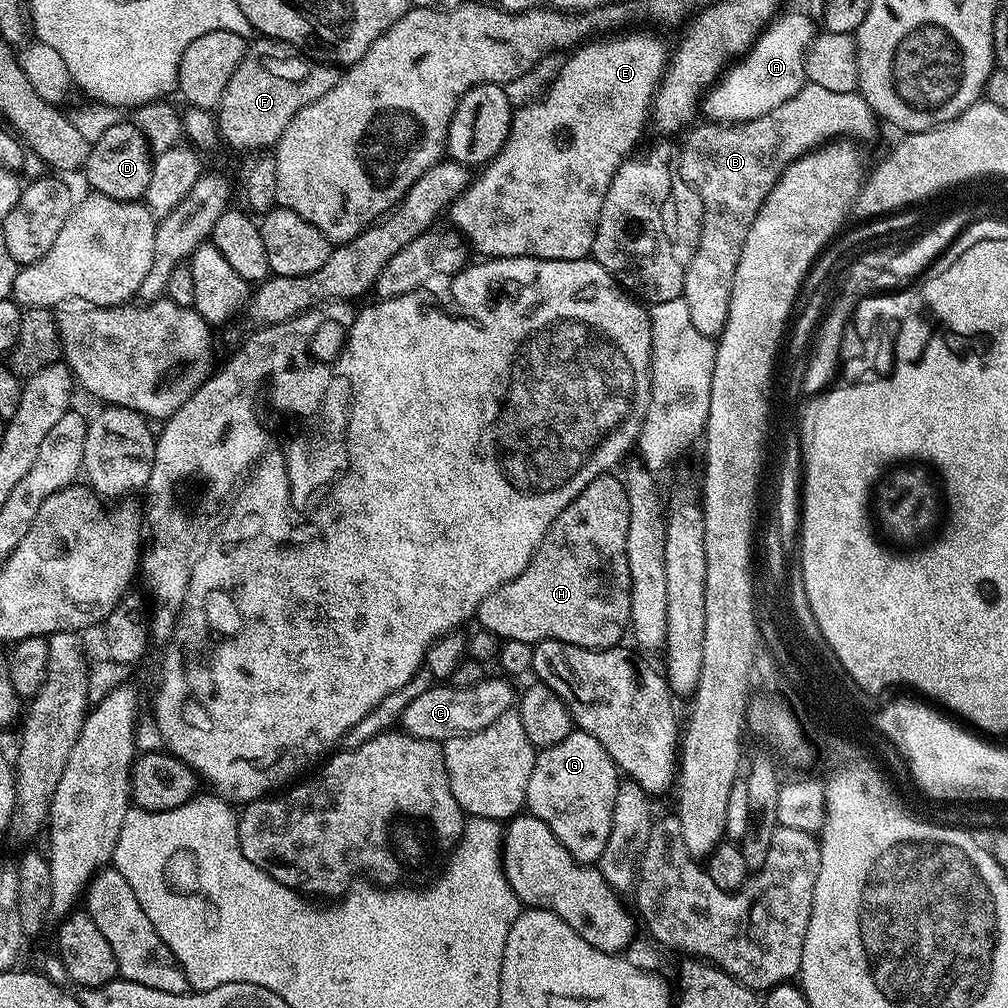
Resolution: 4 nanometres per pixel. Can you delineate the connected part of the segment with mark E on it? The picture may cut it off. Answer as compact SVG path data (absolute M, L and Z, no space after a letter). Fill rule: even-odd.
M628 32L619 34L604 34L599 38L589 39L581 43L571 53L572 56L560 68L560 73L552 80L548 93L541 100L532 100L515 109L512 114L512 129L502 146L502 150L490 163L483 165L480 172L475 173L474 179L465 188L464 193L448 207L446 220L448 219L453 229L466 241L467 247L473 253L481 252L484 258L499 258L502 256L529 256L539 260L582 260L592 251L592 243L598 230L598 222L602 214L602 206L606 202L606 194L612 185L614 174L620 169L620 165L633 155L636 143L644 132L644 123L649 123L650 113L656 99L656 92L660 88L660 81L668 70L670 63L670 48L659 40L652 32Z

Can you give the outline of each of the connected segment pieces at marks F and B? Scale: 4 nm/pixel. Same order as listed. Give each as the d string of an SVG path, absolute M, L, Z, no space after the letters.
M253 39L245 47L242 62L238 62L234 74L230 74L230 82L226 82L226 90L222 94L222 102L218 109L221 141L227 146L229 144L230 147L237 148L240 152L259 153L261 150L271 149L282 138L282 130L290 126L294 114L310 106L310 102L318 102L322 94L330 94L330 90L338 86L341 75L341 69L337 65L317 62L311 55L301 52L284 40Z
M805 83L804 87L798 90L798 94L794 94L794 98L782 102L778 110L770 110L770 114L762 114L762 118L723 126L715 122L704 122L701 123L701 128L691 129L693 132L689 134L688 141L680 148L680 173L686 183L698 194L698 198L702 198L704 213L698 246L686 270L682 298L690 306L690 319L702 334L716 338L724 329L728 317L734 270L738 266L738 258L746 242L746 234L762 202L770 194L772 187L779 182L785 168L794 163L798 157L805 156L813 148L819 148L830 140L837 138L868 140L875 134L876 124L878 125L876 113L864 101L859 91L838 94L838 90L826 90L817 84Z

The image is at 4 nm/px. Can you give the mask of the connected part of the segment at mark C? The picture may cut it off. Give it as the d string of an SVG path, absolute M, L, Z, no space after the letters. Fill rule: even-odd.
M485 678L469 688L433 686L406 706L398 724L409 736L443 742L467 732L477 732L490 722L502 718L502 714L513 711L518 700L517 689L512 689L511 679L491 680Z

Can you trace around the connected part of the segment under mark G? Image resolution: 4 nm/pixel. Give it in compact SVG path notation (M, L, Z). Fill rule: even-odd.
M573 730L558 746L537 751L534 770L528 783L526 808L531 815L544 820L546 826L566 846L577 864L595 865L606 838L610 838L616 790L622 783L610 754L589 732ZM617 776L617 777L616 777Z

